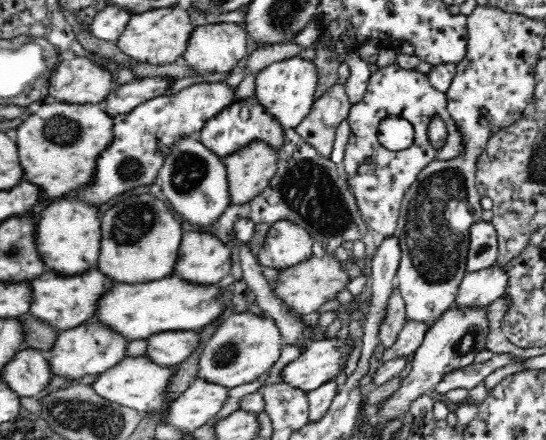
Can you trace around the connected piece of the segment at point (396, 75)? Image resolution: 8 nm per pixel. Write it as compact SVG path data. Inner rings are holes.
M395 62L380 67L378 72L372 74L366 95L349 110L347 122L350 134L341 166L344 167L347 183L364 221L384 239L395 236L399 206L420 171L432 160L450 161L467 154L464 133L450 115L447 102L447 94L437 90L427 74L423 74L420 70L406 70ZM434 115L442 116L448 127L446 146L442 149L431 148L428 143L426 134L428 121ZM392 117L404 118L412 124L415 133L410 148L392 151L387 150L379 142L380 122Z

